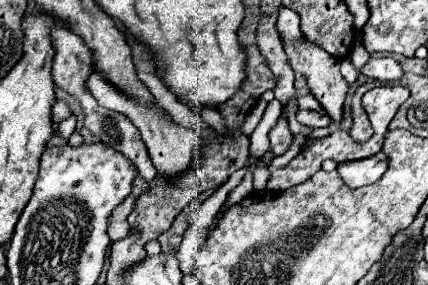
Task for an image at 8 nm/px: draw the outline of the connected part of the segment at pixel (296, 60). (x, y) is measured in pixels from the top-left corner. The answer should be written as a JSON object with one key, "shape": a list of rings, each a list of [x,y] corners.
{"shape":[[[301,40],[295,46],[285,46],[285,52],[291,68],[307,78],[311,94],[319,100],[323,110],[331,120],[341,122],[349,84],[339,72],[339,60],[331,60],[331,56],[327,56],[317,44],[307,40]]]}

